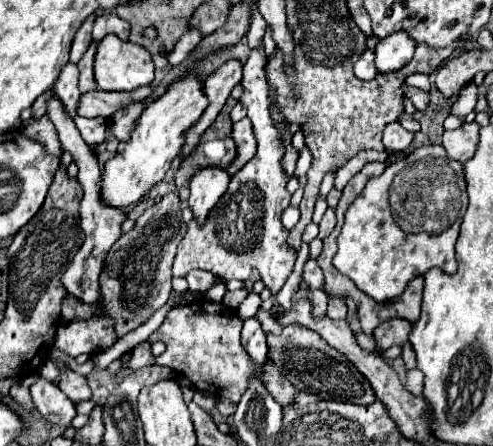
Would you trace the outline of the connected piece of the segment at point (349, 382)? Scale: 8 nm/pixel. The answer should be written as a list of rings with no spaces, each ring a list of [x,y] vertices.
[[[258,311],[256,317],[262,323],[262,329],[268,337],[268,357],[278,365],[284,377],[290,383],[294,383],[300,391],[320,395],[328,401],[346,401],[354,405],[372,405],[376,401],[374,389],[370,389],[366,377],[362,377],[362,373],[354,369],[354,363],[350,363],[342,353],[338,353],[326,341],[322,341],[318,333],[302,325],[280,327],[268,311]]]

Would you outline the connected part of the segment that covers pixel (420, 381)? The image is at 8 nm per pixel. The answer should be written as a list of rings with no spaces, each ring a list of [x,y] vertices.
[[[410,369],[408,371],[406,389],[410,389],[414,395],[422,395],[422,389],[424,389],[424,373],[420,369]]]

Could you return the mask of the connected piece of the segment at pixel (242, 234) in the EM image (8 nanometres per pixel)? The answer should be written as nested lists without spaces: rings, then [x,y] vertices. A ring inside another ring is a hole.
[[[260,43],[250,51],[248,61],[244,65],[244,75],[242,75],[244,95],[240,97],[240,103],[246,105],[248,119],[252,121],[254,127],[258,153],[236,175],[232,175],[226,195],[214,207],[214,213],[206,217],[206,225],[198,225],[198,221],[194,219],[190,221],[188,233],[178,245],[178,253],[172,267],[174,277],[186,277],[192,269],[204,269],[212,271],[216,277],[230,281],[230,279],[248,279],[250,271],[256,269],[264,285],[270,287],[272,293],[278,293],[278,289],[284,285],[286,277],[294,269],[298,253],[290,249],[290,245],[286,245],[286,237],[290,231],[280,221],[282,211],[290,205],[290,193],[286,191],[286,183],[290,177],[282,167],[286,147],[282,143],[280,131],[274,127],[270,117],[272,99],[268,93],[268,81],[264,69],[266,61],[268,55],[264,51],[264,43]]]

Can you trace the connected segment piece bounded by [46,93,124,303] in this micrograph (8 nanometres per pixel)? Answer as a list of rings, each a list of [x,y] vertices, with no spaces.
[[[50,95],[48,101],[46,101],[46,115],[48,119],[54,123],[56,131],[58,131],[58,137],[60,137],[60,143],[62,143],[62,149],[66,153],[72,155],[72,161],[78,165],[78,183],[82,185],[84,189],[84,197],[80,201],[80,225],[86,233],[86,241],[84,245],[80,247],[80,251],[76,253],[76,257],[72,259],[70,267],[64,271],[62,275],[62,285],[68,293],[72,293],[74,297],[78,297],[80,301],[84,303],[96,303],[98,297],[100,297],[100,287],[98,287],[98,275],[102,271],[102,265],[104,265],[104,259],[106,259],[106,253],[108,249],[118,241],[118,237],[122,235],[120,233],[120,223],[124,221],[124,215],[120,211],[116,211],[114,207],[106,207],[102,203],[102,195],[100,195],[100,169],[98,169],[98,161],[96,157],[92,155],[92,151],[88,149],[88,145],[84,143],[84,139],[80,137],[70,113],[66,113],[66,109],[62,109],[62,103],[58,101],[58,95]]]

